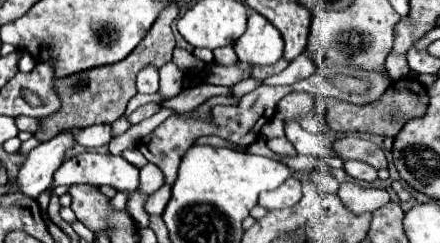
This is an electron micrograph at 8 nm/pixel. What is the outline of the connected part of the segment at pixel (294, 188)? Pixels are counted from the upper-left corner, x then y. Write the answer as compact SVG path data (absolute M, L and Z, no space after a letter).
M287 179L287 183L277 187L275 191L267 191L267 193L259 195L259 205L269 211L285 209L285 207L293 207L295 203L299 203L301 197L303 197L301 183L297 179Z

